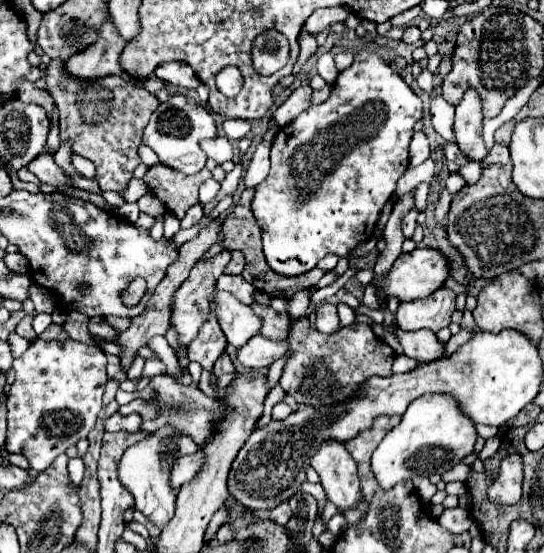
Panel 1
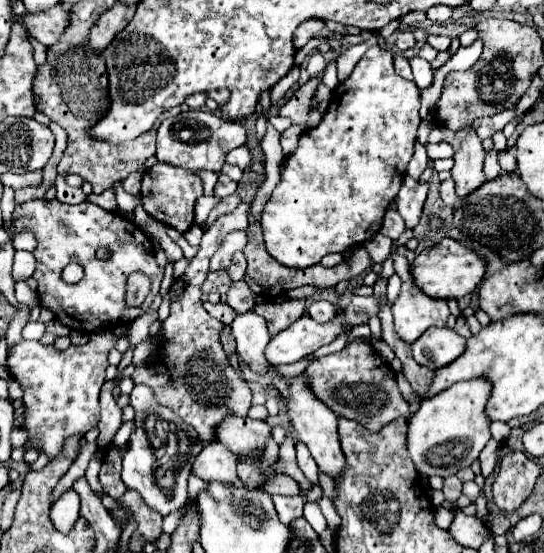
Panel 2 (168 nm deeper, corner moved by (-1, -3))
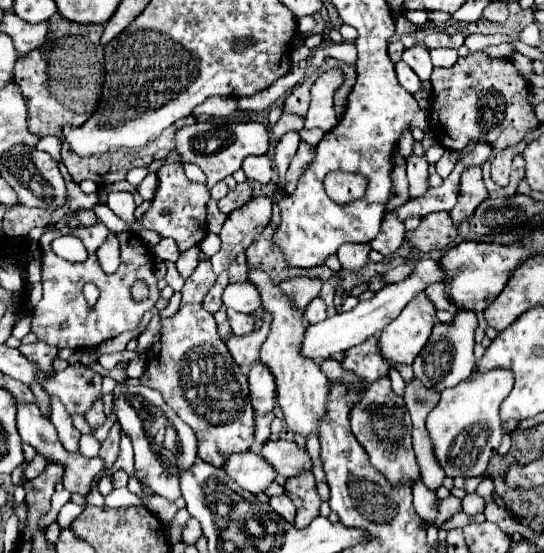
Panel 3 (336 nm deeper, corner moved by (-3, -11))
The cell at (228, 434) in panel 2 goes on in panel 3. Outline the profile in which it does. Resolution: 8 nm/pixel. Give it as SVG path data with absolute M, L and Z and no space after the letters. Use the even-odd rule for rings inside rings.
M269 439L261 445L261 457L283 477L297 475L301 469L311 469L311 457L297 443L283 439Z

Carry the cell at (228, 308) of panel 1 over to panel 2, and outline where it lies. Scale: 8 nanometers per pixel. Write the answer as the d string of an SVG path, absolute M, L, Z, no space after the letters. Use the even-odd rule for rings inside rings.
M249 311L237 315L231 327L233 327L233 337L237 341L239 357L249 365L253 373L265 375L269 371L269 361L265 359L265 347L271 341L265 319L255 311Z

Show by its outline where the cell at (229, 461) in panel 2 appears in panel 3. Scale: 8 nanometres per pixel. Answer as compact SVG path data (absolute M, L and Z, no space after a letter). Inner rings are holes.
M255 451L229 455L221 469L239 487L243 487L245 491L251 491L251 493L265 491L277 477L273 467L263 457L259 457Z

